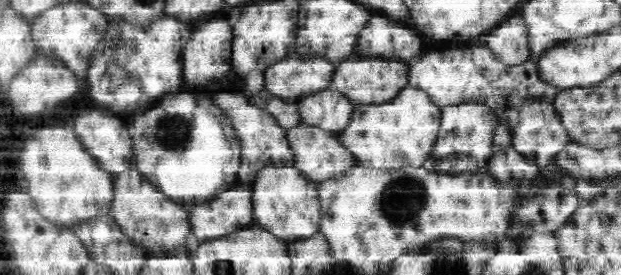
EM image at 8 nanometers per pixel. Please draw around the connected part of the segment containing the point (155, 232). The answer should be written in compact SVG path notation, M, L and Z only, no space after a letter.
M136 168L121 171L113 176L112 218L123 227L124 233L132 241L142 246L146 254L152 251L161 253L178 246L187 246L188 242L188 212L178 202L160 190L158 183L146 176Z

